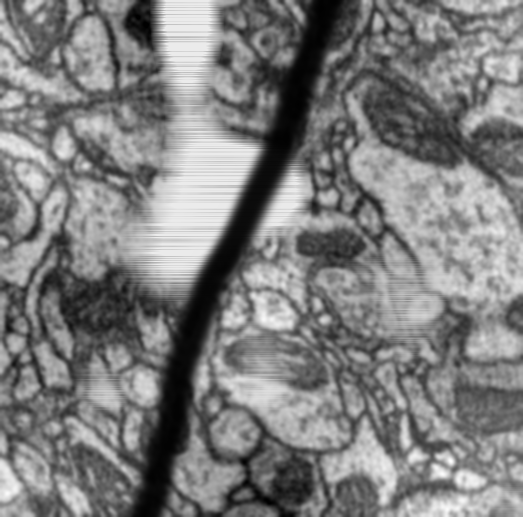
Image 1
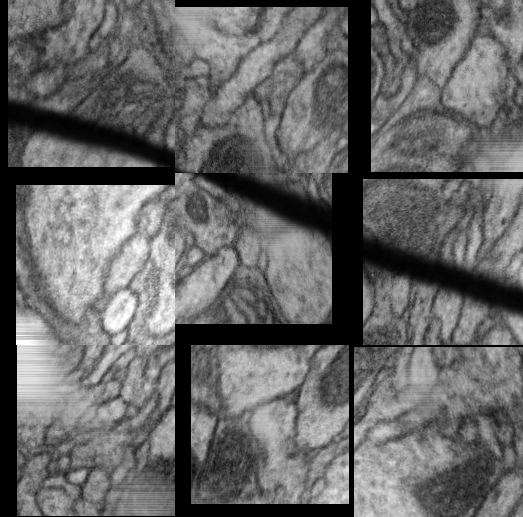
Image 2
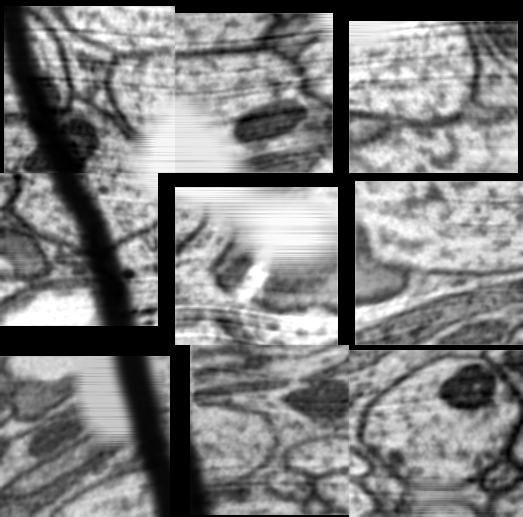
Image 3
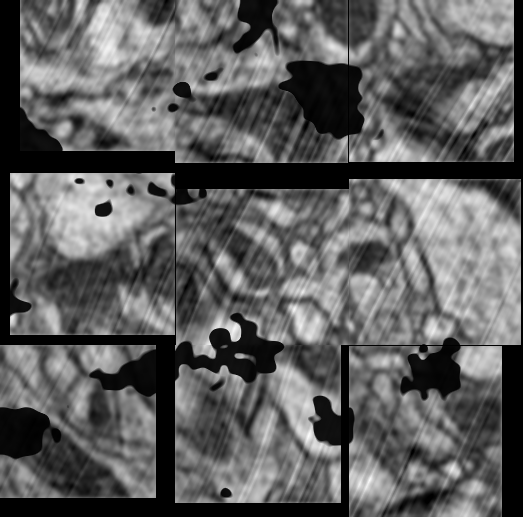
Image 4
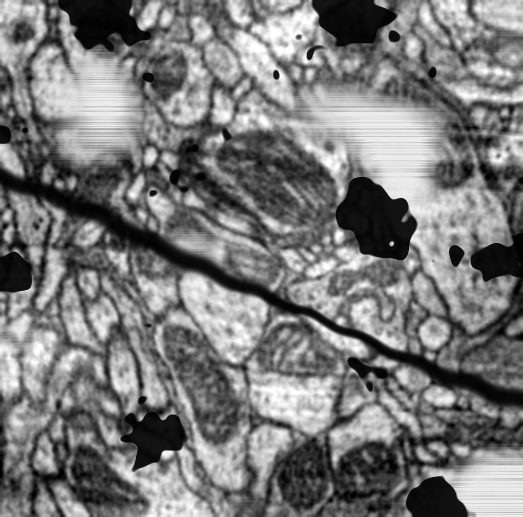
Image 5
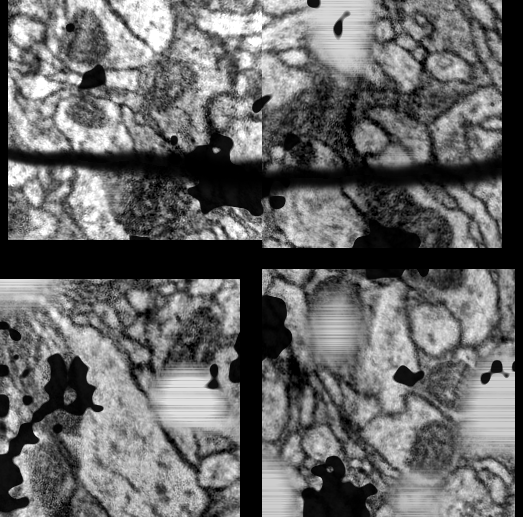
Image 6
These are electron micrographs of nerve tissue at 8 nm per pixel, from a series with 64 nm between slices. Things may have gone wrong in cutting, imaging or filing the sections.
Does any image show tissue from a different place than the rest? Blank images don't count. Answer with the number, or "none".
3

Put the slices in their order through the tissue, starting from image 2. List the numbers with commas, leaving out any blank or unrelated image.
2, 5, 6, 1, 4

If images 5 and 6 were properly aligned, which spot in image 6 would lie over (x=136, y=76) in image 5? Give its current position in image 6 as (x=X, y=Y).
(x=109, y=87)

